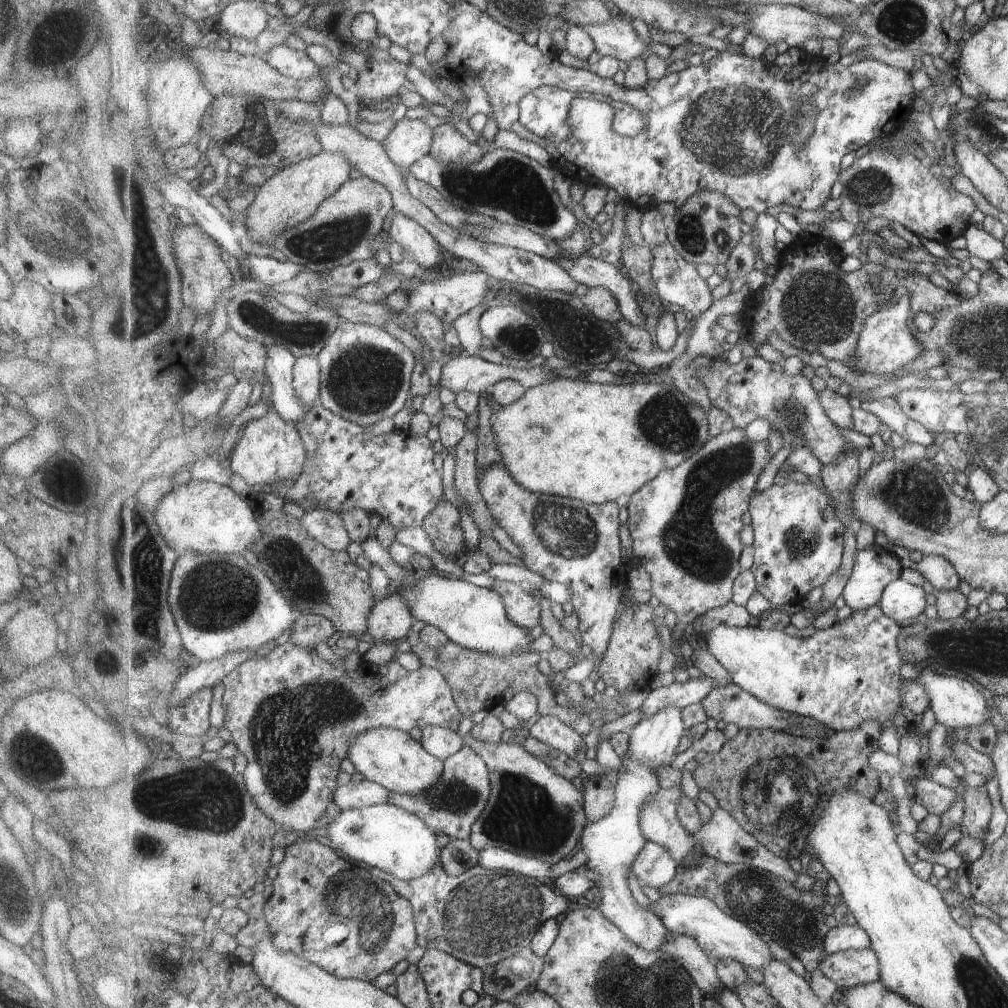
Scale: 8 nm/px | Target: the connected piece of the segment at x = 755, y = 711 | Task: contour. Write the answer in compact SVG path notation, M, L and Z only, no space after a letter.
M735 683L716 688L705 700L701 700L701 704L709 718L714 718L716 721L723 720L727 724L736 724L741 729L773 728L773 730L779 730L779 732L783 730L783 732L793 734L793 736L819 740L827 740L832 735L831 732L835 732L827 723L813 717L806 717L797 713L787 712L786 710L779 710L779 708L773 708L773 706L761 702L761 700L755 698L755 696L749 694L749 692L743 690Z

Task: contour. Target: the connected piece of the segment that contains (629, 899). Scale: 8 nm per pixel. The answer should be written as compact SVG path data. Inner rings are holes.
M669 706L661 712L641 720L630 730L631 748L629 756L623 758L625 770L617 772L617 782L615 782L615 804L609 816L588 822L585 832L581 834L579 849L587 858L585 868L595 870L597 874L596 900L597 907L606 914L613 924L621 927L631 942L647 951L659 951L661 946L669 942L669 932L665 923L657 914L651 910L645 910L639 906L629 890L627 876L632 870L637 855L647 846L647 838L643 836L641 830L641 816L643 816L643 806L647 800L657 796L663 786L657 778L657 770L672 766L672 762L677 758L677 748L685 736L685 719L683 709Z

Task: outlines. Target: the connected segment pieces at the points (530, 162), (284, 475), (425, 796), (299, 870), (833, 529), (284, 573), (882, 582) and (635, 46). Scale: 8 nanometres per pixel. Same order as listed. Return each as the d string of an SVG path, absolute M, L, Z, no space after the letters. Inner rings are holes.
M501 148L487 152L475 164L466 161L445 164L429 154L410 168L413 176L431 184L447 200L467 212L520 226L556 241L565 240L577 232L578 218L563 206L559 192L555 190L555 172L551 169L517 151Z
M272 408L263 417L251 419L244 425L239 433L240 439L235 444L231 455L231 468L233 472L243 478L251 487L273 485L279 480L291 480L293 476L303 474L307 466L308 451L304 440L293 422L287 422L281 414L277 414L277 409Z
M467 746L457 754L453 754L444 760L443 774L434 784L425 790L423 794L397 794L393 792L393 798L389 803L401 806L413 814L417 814L429 828L438 834L445 834L452 839L467 839L477 822L477 818L483 814L485 806L488 806L491 795L491 776L485 759Z
M317 840L291 841L285 848L285 860L278 866L273 893L264 904L264 914L273 932L275 948L293 952L307 962L323 966L337 978L372 983L377 976L393 970L417 945L417 916L412 902L397 894L397 889L391 884L377 878L373 870L377 868L355 866L349 858L339 856L336 849Z
M792 476L788 477L784 485L772 484L768 489L753 495L750 515L754 532L751 544L754 561L750 569L756 576L757 592L768 599L773 607L781 608L785 604L800 605L813 588L823 587L841 568L845 554L845 528L835 516L831 498L819 484Z
M257 506L257 510L263 536L251 550L255 550L265 564L279 564L265 566L265 572L273 578L275 586L283 594L289 594L289 600L301 613L323 615L332 620L339 635L367 633L369 614L376 603L370 585L370 571L359 566L347 550L334 551L315 540L305 526L301 526L301 520L285 514L285 510L264 510L261 506Z
M874 542L857 552L853 574L841 594L853 611L880 604L888 584L901 578L903 566L890 550Z
M616 11L615 15L616 17L611 19L611 22L607 22L607 24L603 24L603 26L581 25L581 28L585 28L585 30L591 34L591 38L595 40L595 50L597 54L602 57L611 56L613 58L618 58L626 63L635 60L635 58L643 59L645 56L649 56L651 44L647 44L647 42L643 42L643 40L639 38L639 34L637 34L637 30L635 30L635 26L633 26L634 18Z

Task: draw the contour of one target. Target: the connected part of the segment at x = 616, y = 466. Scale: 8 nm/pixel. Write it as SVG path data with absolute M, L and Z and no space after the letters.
M554 377L552 380L545 382L537 387L528 389L525 396L510 404L501 407L495 413L495 422L493 423L493 432L497 436L499 453L503 456L501 464L514 476L517 482L521 483L527 490L541 494L559 495L589 504L605 504L605 502L626 502L633 494L639 492L645 484L649 484L654 478L657 478L663 469L675 470L681 466L685 460L695 456L709 442L709 426L707 423L707 412L693 404L684 392L681 392L675 385L666 385L660 383L633 383L633 384L606 384L592 383L579 377L569 379L563 377Z

